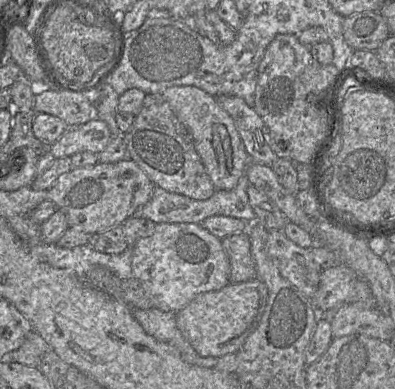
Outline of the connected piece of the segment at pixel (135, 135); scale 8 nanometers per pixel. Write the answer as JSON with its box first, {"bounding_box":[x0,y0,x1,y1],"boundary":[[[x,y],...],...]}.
{"bounding_box":[122,94,216,200],"boundary":[[[146,94],[132,126],[122,134],[127,144],[127,157],[146,173],[155,186],[195,200],[207,200],[216,191],[190,134],[162,94]]]}

